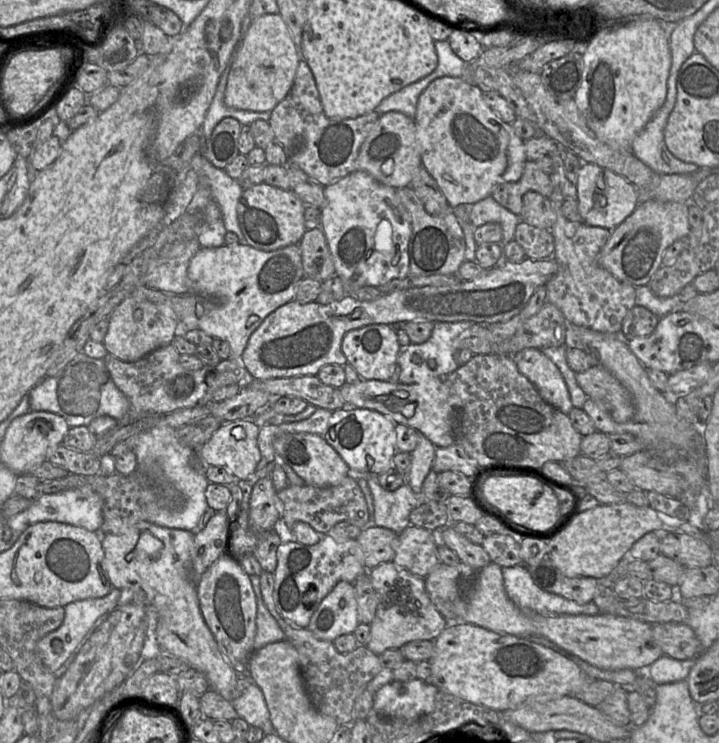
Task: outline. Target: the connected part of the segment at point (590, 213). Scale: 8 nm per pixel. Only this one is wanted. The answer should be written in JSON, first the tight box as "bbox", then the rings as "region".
{"bbox":[577,162,638,229],"region":[[[583,162],[577,180],[577,201],[582,222],[614,229],[638,206],[637,188],[623,176],[594,163]]]}

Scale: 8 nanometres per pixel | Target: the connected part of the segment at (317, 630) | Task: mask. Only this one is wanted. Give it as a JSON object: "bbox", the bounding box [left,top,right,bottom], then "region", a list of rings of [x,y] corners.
{"bbox":[307,581,359,641],"region":[[[341,581],[320,602],[318,608],[310,619],[307,629],[321,640],[334,641],[344,634],[352,634],[359,625],[358,604],[354,583]]]}

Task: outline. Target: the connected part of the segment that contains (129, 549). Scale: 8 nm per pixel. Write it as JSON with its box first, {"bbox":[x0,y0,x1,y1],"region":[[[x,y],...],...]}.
{"bbox":[101,521,241,702],"region":[[[139,521],[123,534],[102,534],[101,540],[104,570],[112,587],[131,590],[135,594],[132,602],[142,602],[157,611],[156,636],[161,653],[179,658],[201,672],[209,683],[209,690],[224,699],[231,702],[238,698],[241,693],[236,690],[235,670],[220,652],[203,619],[196,583],[191,580],[193,533]]]}

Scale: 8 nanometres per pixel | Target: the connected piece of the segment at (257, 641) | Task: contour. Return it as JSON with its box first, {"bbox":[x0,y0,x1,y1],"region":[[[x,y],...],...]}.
{"bbox":[250,575,285,652],"region":[[[251,575],[250,582],[257,600],[256,634],[253,643],[253,652],[255,652],[269,643],[284,640],[285,634],[265,606],[260,590],[260,577]]]}

